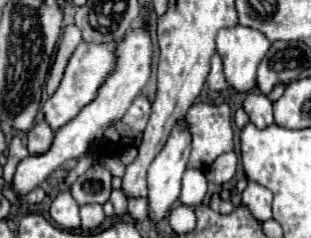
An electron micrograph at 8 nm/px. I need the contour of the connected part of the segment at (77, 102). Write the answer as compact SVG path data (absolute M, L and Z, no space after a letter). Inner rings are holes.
M82 42L76 52L72 54L68 66L66 66L66 72L64 72L64 78L58 86L58 90L46 100L42 112L44 112L44 120L46 124L52 128L52 130L58 130L62 128L66 122L70 122L88 102L94 100L96 96L96 90L102 86L102 82L106 80L106 76L114 70L114 62L116 62L116 56L114 56L114 46L108 46L108 44L88 44L88 42Z

